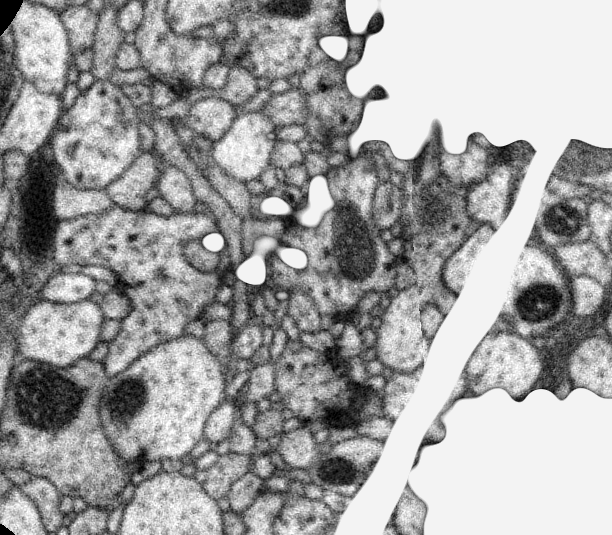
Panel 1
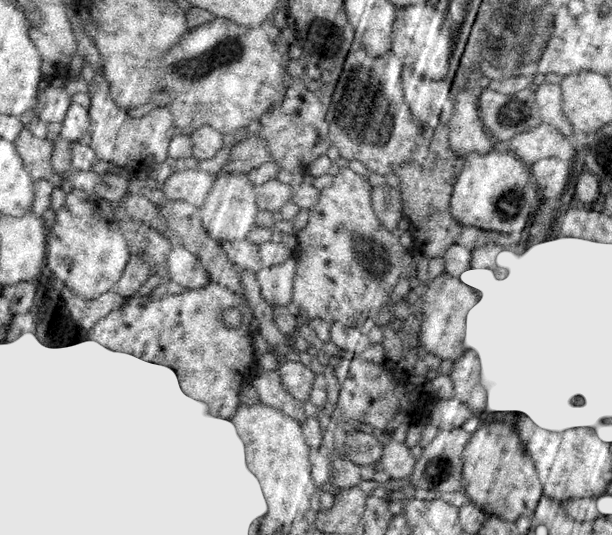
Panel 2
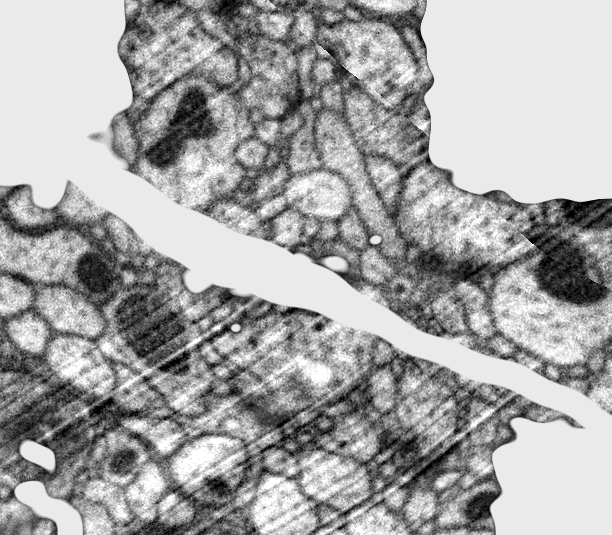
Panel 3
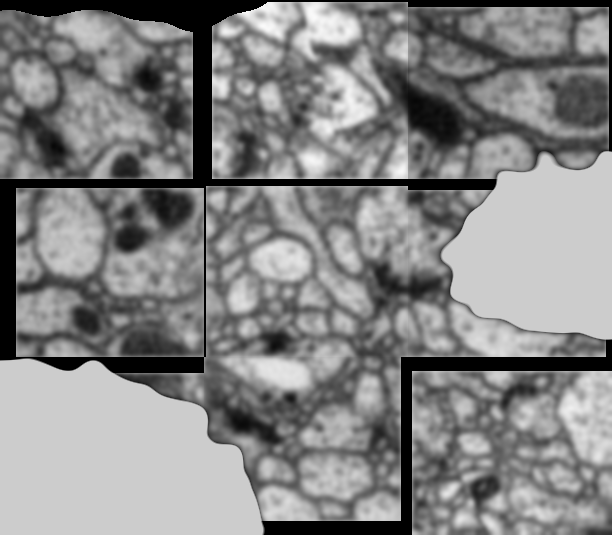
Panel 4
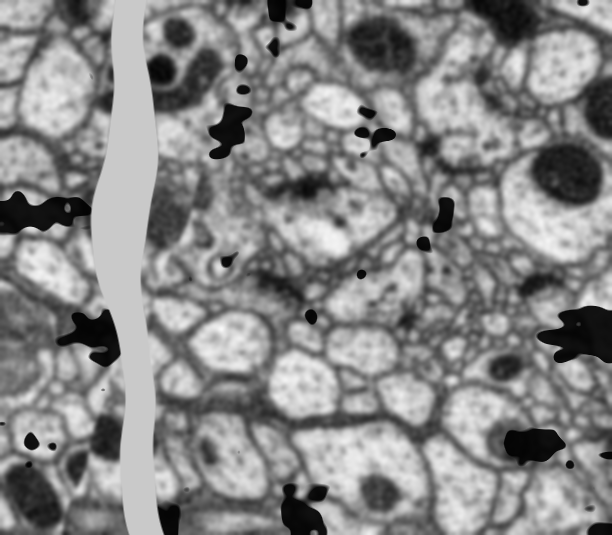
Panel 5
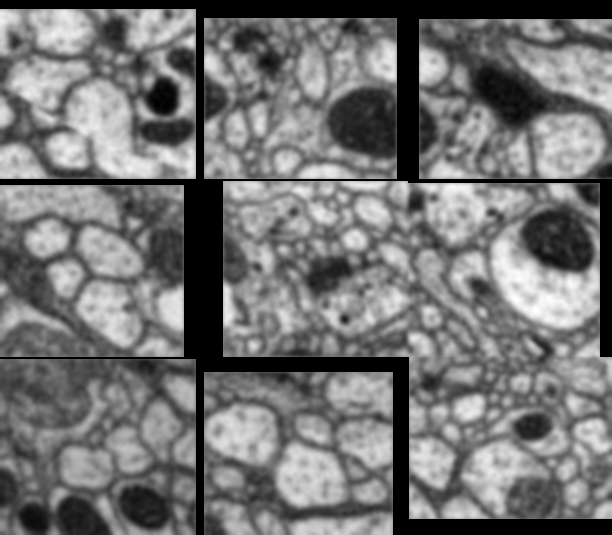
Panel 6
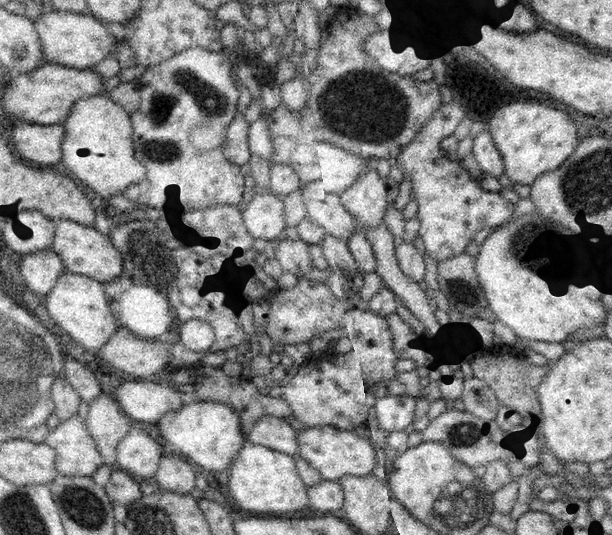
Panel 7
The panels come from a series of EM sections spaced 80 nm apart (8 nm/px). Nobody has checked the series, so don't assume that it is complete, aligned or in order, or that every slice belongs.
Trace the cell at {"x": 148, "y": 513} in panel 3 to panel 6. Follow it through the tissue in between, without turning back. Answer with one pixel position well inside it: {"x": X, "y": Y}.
{"x": 160, "y": 424}

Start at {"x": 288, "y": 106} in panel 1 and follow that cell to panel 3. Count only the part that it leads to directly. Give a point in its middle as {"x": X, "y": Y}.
{"x": 268, "y": 184}

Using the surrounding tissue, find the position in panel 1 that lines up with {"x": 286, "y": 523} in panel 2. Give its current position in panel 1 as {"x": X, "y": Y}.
{"x": 165, "y": 463}

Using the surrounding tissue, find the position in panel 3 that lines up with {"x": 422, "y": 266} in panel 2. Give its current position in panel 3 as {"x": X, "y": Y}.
{"x": 289, "y": 431}

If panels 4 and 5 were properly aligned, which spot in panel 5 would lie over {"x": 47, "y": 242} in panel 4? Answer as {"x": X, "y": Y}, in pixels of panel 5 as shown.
{"x": 27, "y": 91}

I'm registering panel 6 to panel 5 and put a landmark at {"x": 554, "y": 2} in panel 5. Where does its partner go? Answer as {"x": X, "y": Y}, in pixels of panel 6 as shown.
{"x": 558, "y": 82}

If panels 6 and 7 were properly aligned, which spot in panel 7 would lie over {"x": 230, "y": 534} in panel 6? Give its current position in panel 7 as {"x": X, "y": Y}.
{"x": 178, "y": 530}

